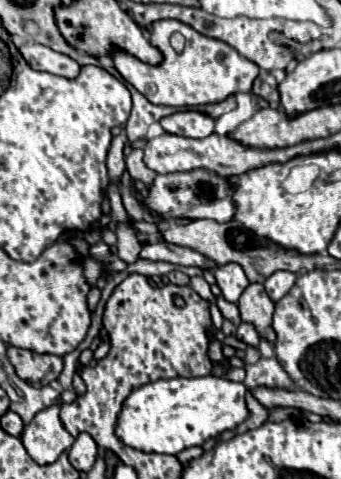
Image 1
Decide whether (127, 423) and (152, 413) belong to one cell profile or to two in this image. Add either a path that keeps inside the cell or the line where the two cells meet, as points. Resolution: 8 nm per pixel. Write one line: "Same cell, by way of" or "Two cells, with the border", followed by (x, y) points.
Same cell, by way of (140, 416)

